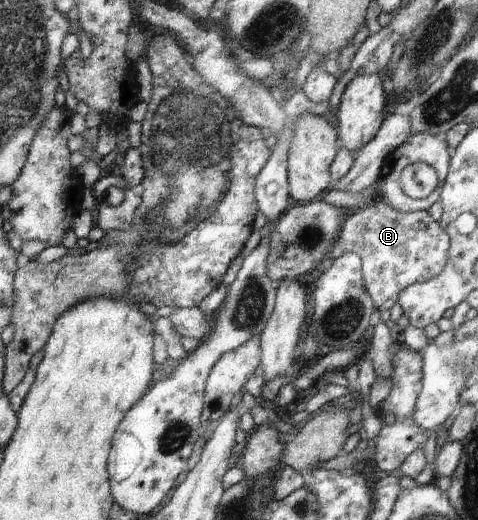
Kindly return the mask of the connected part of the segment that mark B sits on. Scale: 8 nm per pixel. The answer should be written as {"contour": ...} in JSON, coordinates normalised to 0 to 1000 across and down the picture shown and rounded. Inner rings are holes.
{"contour":[[[791,381],[764,400],[726,412],[690,494],[736,487],[751,496],[766,565],[778,588],[805,608],[851,550],[891,542],[923,525],[939,477],[937,452],[893,406],[828,408]]]}

